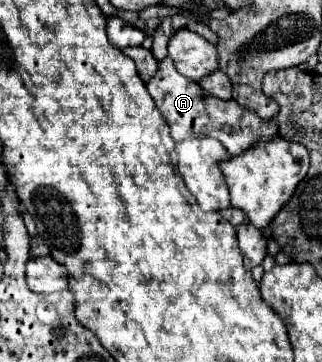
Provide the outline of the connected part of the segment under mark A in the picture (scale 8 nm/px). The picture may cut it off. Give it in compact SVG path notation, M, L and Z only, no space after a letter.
M167 57L159 63L159 71L155 73L155 77L147 83L147 91L151 93L157 109L161 111L161 115L167 119L169 127L171 127L171 137L175 143L187 139L187 137L213 137L217 139L227 151L229 155L241 155L241 151L247 151L249 147L253 147L259 141L269 141L279 133L279 123L275 119L261 119L259 115L255 115L253 111L247 111L245 107L239 107L237 101L223 101L217 99L215 107L211 107L211 97L205 97L203 89L199 87L199 83L183 77L173 61Z

